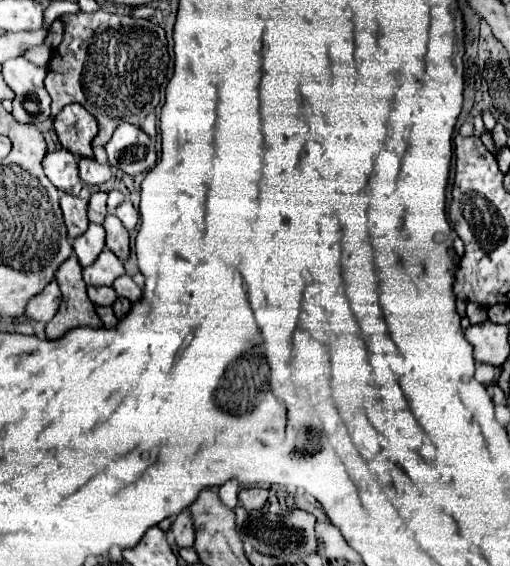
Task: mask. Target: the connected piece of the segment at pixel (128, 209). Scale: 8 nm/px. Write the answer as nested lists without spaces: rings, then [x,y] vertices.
[[[124,200],[124,202],[118,206],[116,216],[120,218],[120,222],[122,222],[128,230],[134,230],[134,228],[136,228],[136,222],[138,222],[138,210],[132,206],[130,200]]]

